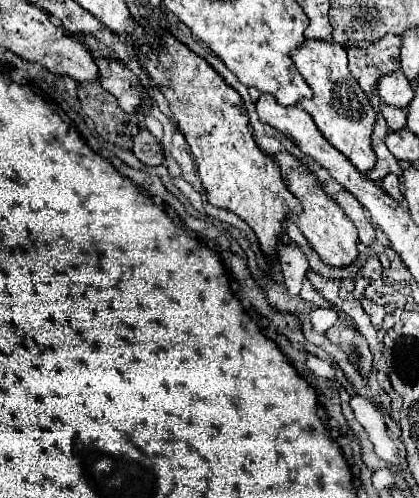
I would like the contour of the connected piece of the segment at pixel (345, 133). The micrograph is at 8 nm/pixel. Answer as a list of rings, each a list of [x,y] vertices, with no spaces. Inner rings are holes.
[[[306,40],[302,46],[298,46],[292,52],[294,66],[304,76],[306,84],[312,88],[314,96],[300,100],[300,106],[314,118],[318,130],[322,136],[338,150],[342,152],[352,164],[362,172],[370,172],[376,164],[376,154],[372,150],[370,134],[374,126],[374,110],[370,106],[368,96],[358,88],[358,82],[348,70],[348,58],[346,50],[334,42],[322,42],[322,40]]]

